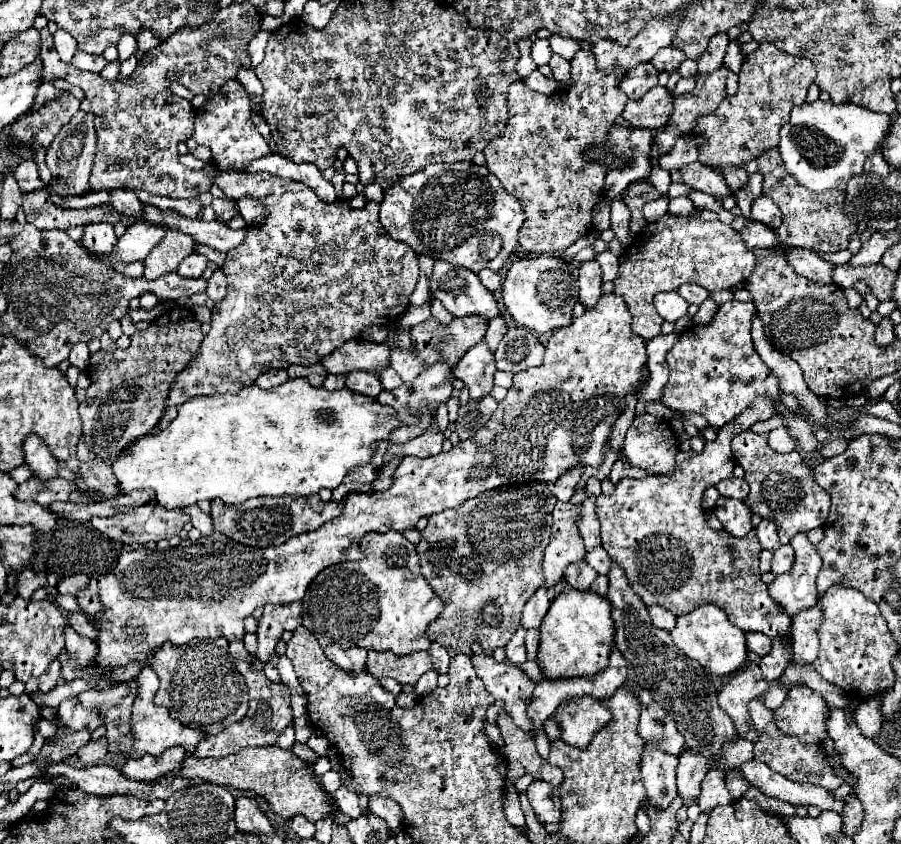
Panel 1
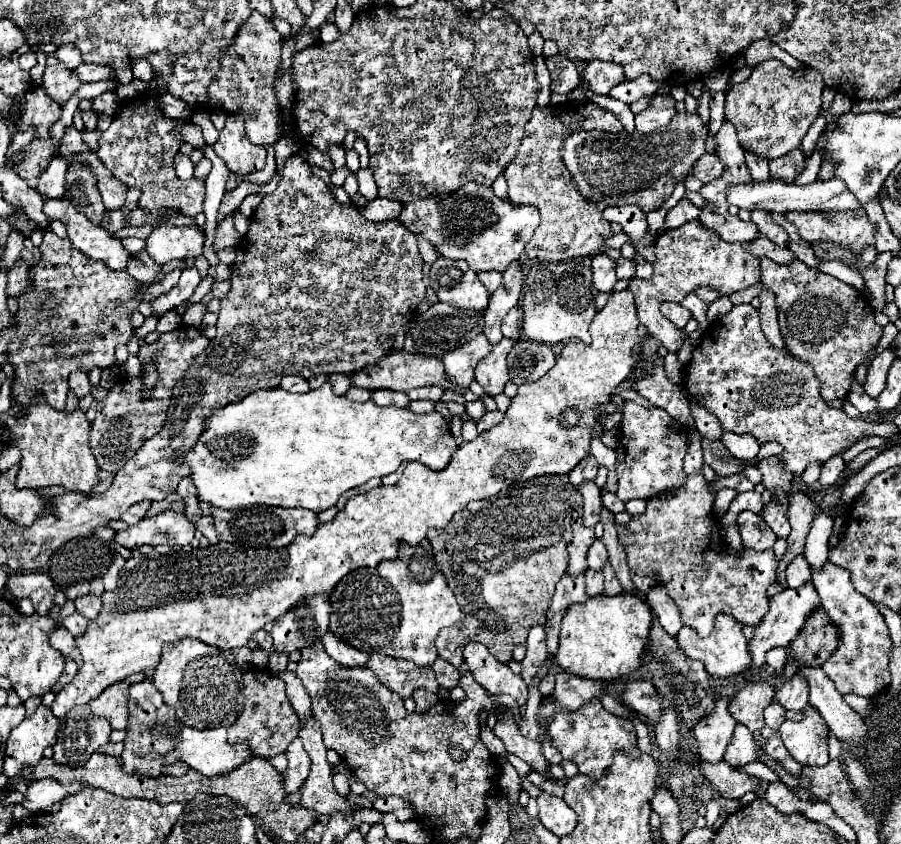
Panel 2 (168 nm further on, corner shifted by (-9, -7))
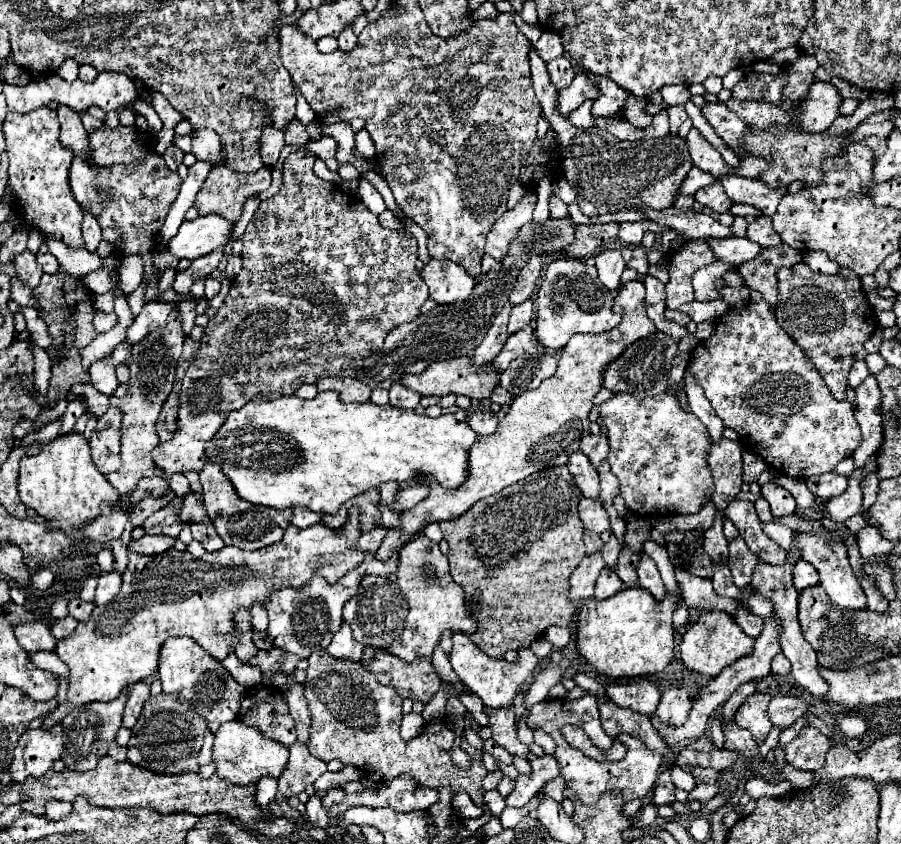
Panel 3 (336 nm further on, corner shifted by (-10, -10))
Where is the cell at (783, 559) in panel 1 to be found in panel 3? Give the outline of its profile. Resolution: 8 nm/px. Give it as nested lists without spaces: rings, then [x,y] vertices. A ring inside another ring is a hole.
[[[798,560],[794,566],[794,586],[796,590],[804,590],[818,584],[818,572],[806,560]]]

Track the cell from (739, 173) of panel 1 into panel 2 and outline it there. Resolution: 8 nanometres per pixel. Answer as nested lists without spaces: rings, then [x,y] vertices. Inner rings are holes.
[[[705,153],[693,169],[693,175],[699,177],[703,183],[709,183],[713,179],[719,179],[725,171],[725,165],[721,163],[721,159],[715,153]]]

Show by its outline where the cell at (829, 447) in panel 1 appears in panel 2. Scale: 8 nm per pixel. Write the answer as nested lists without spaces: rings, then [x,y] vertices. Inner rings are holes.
[[[841,455],[831,457],[831,459],[823,465],[823,469],[821,469],[821,477],[819,477],[821,485],[825,485],[825,487],[833,485],[833,483],[839,479],[839,475],[843,473],[843,469],[845,469],[845,461],[843,461],[843,457],[841,457]]]

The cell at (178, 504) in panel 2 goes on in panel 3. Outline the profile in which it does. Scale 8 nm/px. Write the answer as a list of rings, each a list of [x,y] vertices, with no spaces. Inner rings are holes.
[[[188,494],[184,498],[184,504],[180,508],[180,518],[190,524],[190,522],[196,522],[196,524],[204,524],[204,522],[210,522],[208,514],[206,514],[206,508],[204,508],[204,500],[200,494]]]

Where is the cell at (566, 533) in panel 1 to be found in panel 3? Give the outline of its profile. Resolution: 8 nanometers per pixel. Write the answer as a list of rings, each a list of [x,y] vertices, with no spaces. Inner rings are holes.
[[[582,496],[578,504],[578,514],[580,514],[580,520],[584,522],[586,530],[594,530],[594,532],[600,534],[600,532],[610,528],[608,512],[604,512],[604,506],[600,504],[600,498]]]

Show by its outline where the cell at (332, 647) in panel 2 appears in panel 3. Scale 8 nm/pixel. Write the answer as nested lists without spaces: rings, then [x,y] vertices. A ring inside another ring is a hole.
[[[346,622],[334,634],[334,638],[332,638],[330,646],[328,646],[328,654],[330,656],[352,660],[352,662],[360,662],[362,660],[362,650],[364,650],[364,646],[352,638],[352,628]]]

